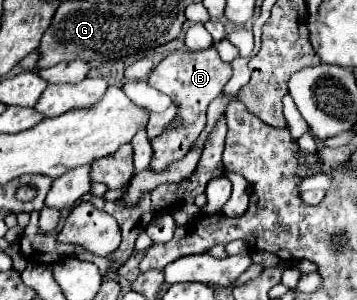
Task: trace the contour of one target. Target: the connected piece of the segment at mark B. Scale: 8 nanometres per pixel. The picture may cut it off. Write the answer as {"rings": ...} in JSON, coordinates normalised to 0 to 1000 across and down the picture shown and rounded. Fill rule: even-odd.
{"rings":[[[602,157],[574,163],[574,170],[552,170],[535,177],[524,163],[490,170],[479,183],[468,183],[417,250],[417,283],[445,297],[451,310],[473,317],[485,343],[496,343],[496,383],[485,397],[479,417],[462,423],[462,437],[434,457],[423,470],[429,490],[429,530],[417,563],[423,570],[462,570],[462,557],[473,557],[473,543],[501,537],[529,490],[541,490],[541,477],[552,470],[552,450],[563,450],[563,437],[574,430],[574,363],[580,350],[619,317],[630,277],[647,263],[653,230],[641,210],[619,203],[613,177]]]}

